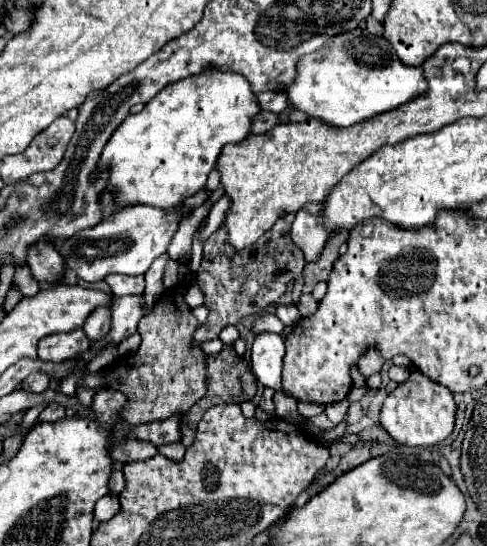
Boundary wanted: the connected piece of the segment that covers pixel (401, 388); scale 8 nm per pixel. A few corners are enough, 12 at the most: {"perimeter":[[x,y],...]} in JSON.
{"perimeter":[[421,371],[385,399],[381,427],[427,447],[455,423],[453,393]]}

